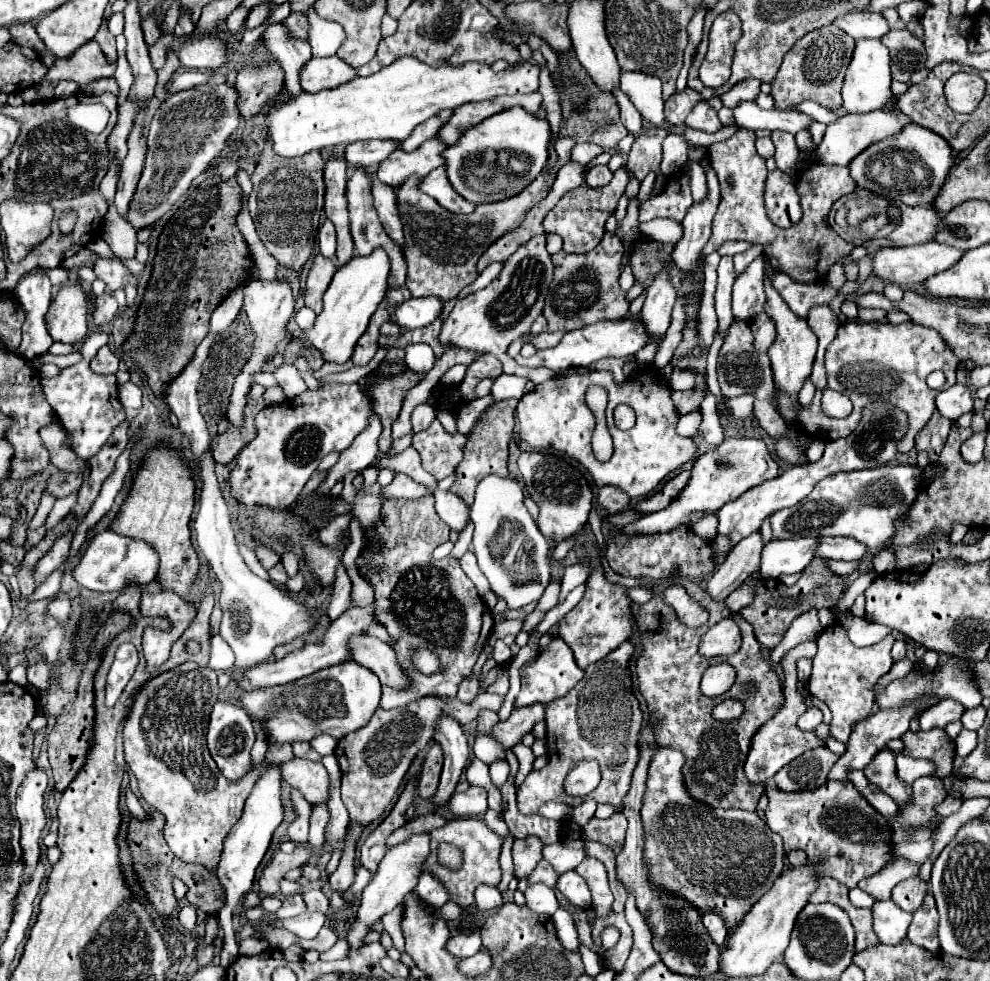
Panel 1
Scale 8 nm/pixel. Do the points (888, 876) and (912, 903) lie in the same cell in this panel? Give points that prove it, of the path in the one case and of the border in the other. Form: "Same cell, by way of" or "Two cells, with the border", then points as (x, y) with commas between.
Two cells, with the border (891, 899), (892, 890), (896, 884), (918, 873)

